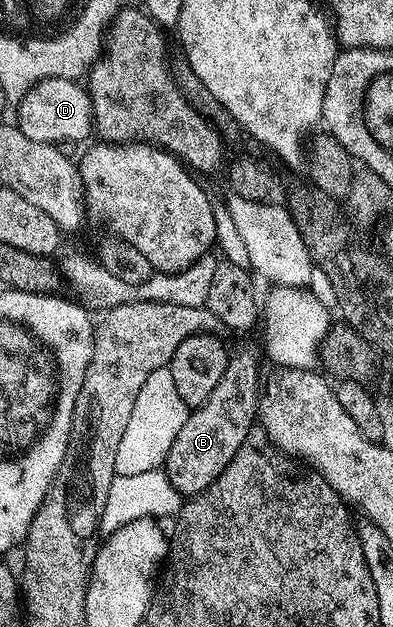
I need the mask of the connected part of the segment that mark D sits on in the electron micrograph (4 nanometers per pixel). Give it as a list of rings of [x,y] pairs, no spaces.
[[[46,79],[33,85],[19,103],[19,129],[33,141],[65,145],[84,139],[92,131],[92,97],[76,79]]]

